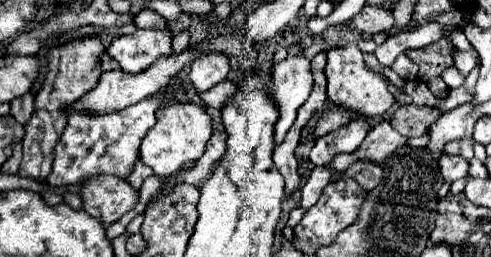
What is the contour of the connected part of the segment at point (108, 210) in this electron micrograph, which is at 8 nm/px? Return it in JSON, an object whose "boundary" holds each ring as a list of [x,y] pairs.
{"boundary":[[[100,175],[84,181],[80,197],[84,199],[84,211],[100,219],[104,225],[110,225],[136,207],[140,191],[132,189],[126,179]]]}

